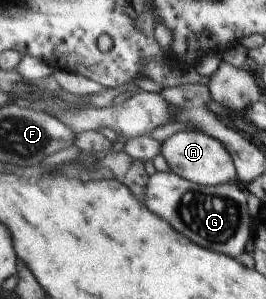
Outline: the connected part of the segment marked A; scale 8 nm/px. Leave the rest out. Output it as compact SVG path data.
M180 131L162 142L161 152L167 160L169 169L187 180L200 185L219 185L226 182L234 182L237 178L233 158L225 146L215 138L201 131Z

